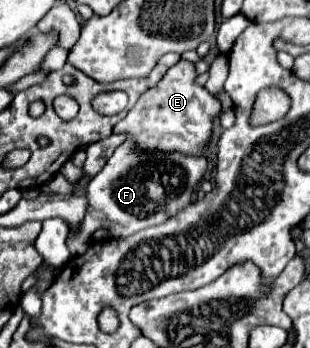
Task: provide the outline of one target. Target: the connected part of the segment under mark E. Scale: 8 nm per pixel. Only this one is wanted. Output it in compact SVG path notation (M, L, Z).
M181 59L153 89L139 97L127 117L113 127L113 133L129 135L141 153L177 151L183 155L205 155L213 137L213 119L221 111L221 103L203 85L197 85L195 79L195 63Z

